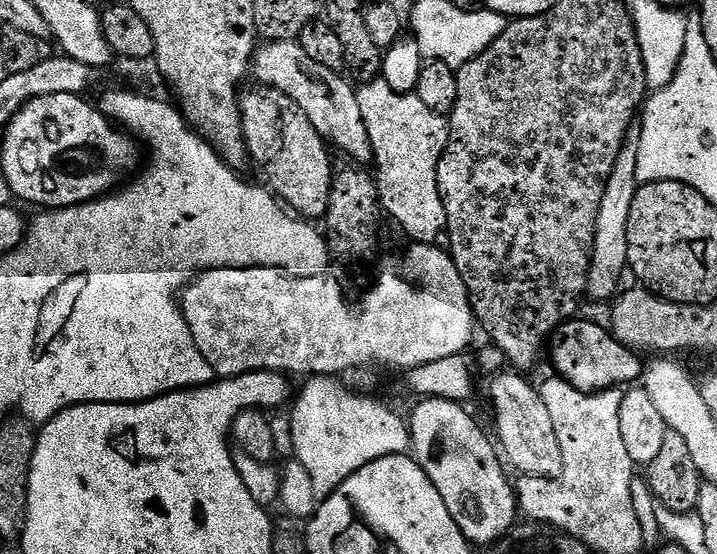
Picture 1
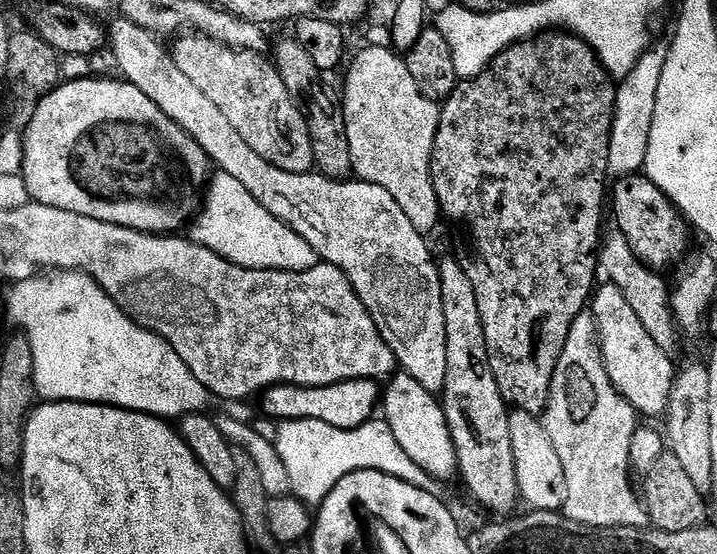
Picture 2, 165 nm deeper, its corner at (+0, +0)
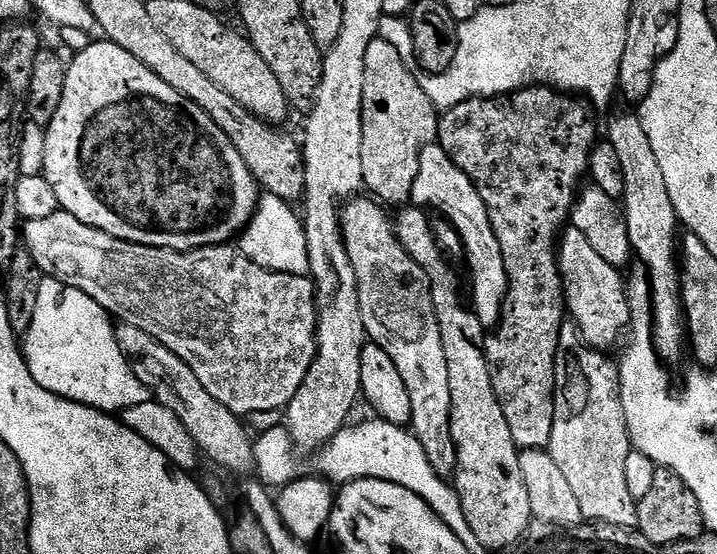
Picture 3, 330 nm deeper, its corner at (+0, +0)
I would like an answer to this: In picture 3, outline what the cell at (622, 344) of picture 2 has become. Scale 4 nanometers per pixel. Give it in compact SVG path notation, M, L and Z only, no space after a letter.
M571 226L565 227L559 237L558 255L567 315L574 321L576 331L589 348L609 350L632 323L626 280L621 269L610 266L610 262L606 262L606 258L601 258L594 251L594 246L590 246L586 234Z

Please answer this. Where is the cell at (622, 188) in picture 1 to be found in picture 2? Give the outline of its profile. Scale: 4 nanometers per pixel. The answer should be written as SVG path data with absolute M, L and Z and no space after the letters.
M653 43L638 58L634 70L619 81L614 106L614 126L610 130L610 158L608 175L612 178L635 176L646 162L646 150L650 150L650 126L654 126L654 106L658 102L658 82L662 82L662 69L666 66L668 44Z

